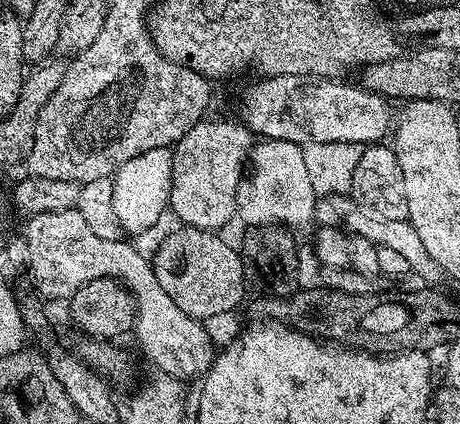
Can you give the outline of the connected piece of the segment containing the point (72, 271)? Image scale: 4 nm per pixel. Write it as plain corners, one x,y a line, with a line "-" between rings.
66,208
65,210
61,210
60,212
45,212
43,214
37,214
36,216
30,217
26,221
27,224
27,260
31,263
31,272
35,275
35,288
34,291
38,293
40,297
46,298
48,296
51,300
63,300
66,301
70,296
76,292
77,290
81,290
81,286
85,286
89,282
93,282
97,278
105,278
106,276
113,277
114,280
118,280
122,282
128,288
128,291
135,298
135,322
132,328
133,337
135,336
139,348
142,354
157,368
162,375
171,376
178,380
186,380
185,378
191,378
195,376
195,378
200,377
203,373
205,373
208,368
210,368
212,361
215,357
215,349
213,350
213,344
211,342
211,338
208,332
205,330
206,325
202,321
198,321
193,316
188,316
185,314
183,310
171,298
169,298
169,294
166,294
165,290
162,289
161,284
157,282
157,276
155,269
153,267
152,261
150,259
147,260
142,256
141,253
138,252
137,249
134,248
131,243
126,239
120,238
117,240
110,240
109,238
101,238
97,234
93,233
93,230
89,230
89,225
85,223
85,218
81,218
81,214
75,208

